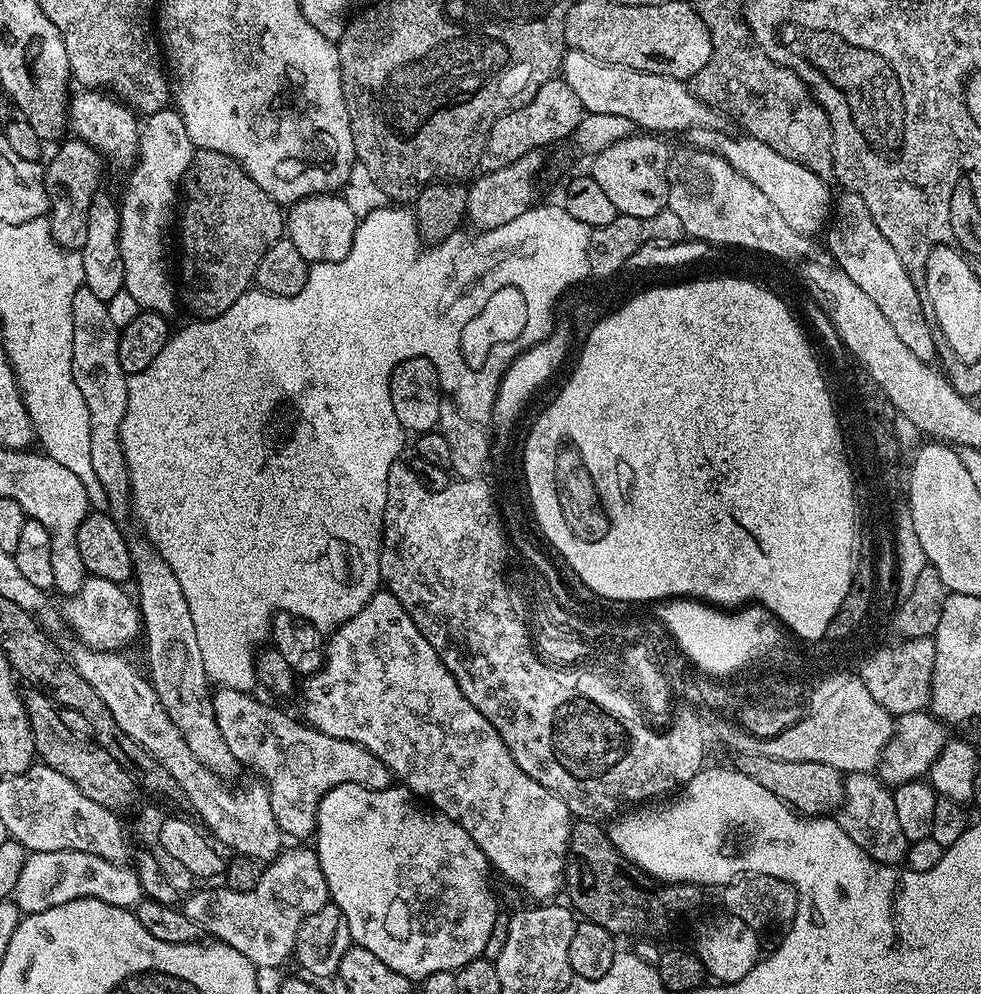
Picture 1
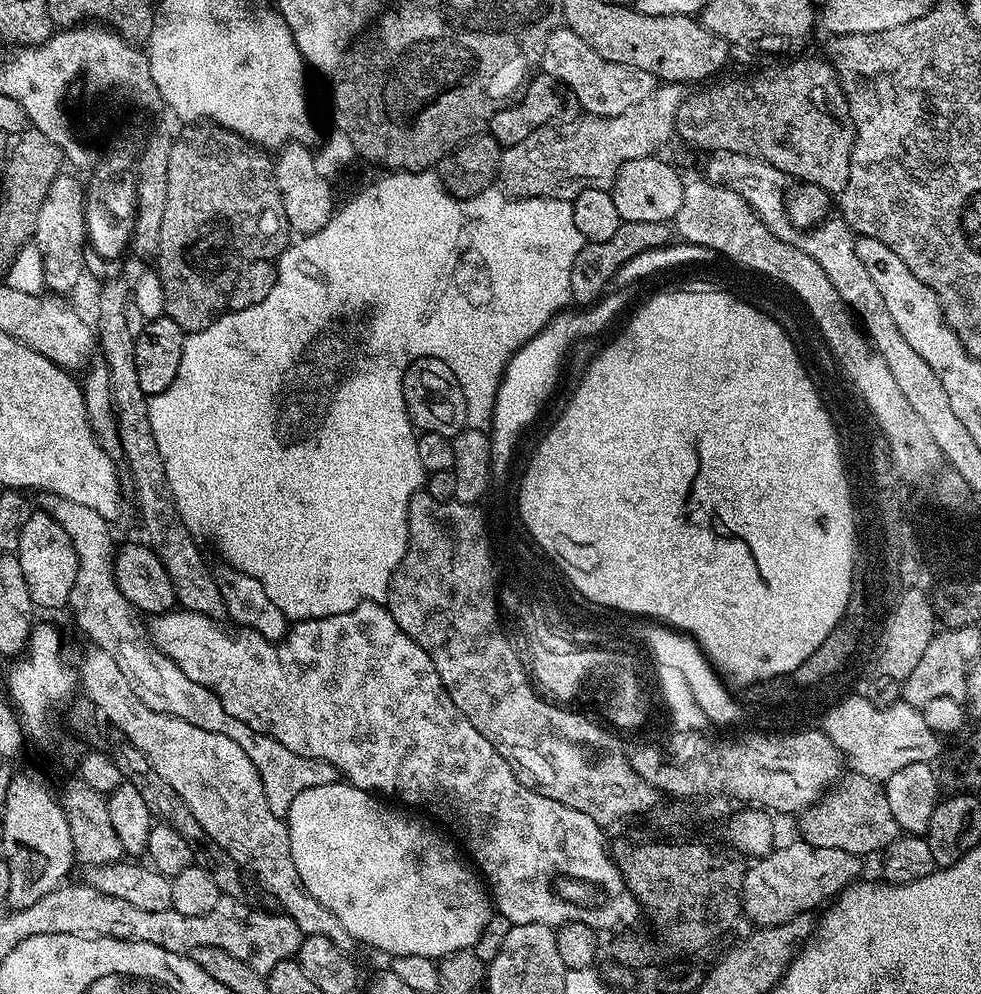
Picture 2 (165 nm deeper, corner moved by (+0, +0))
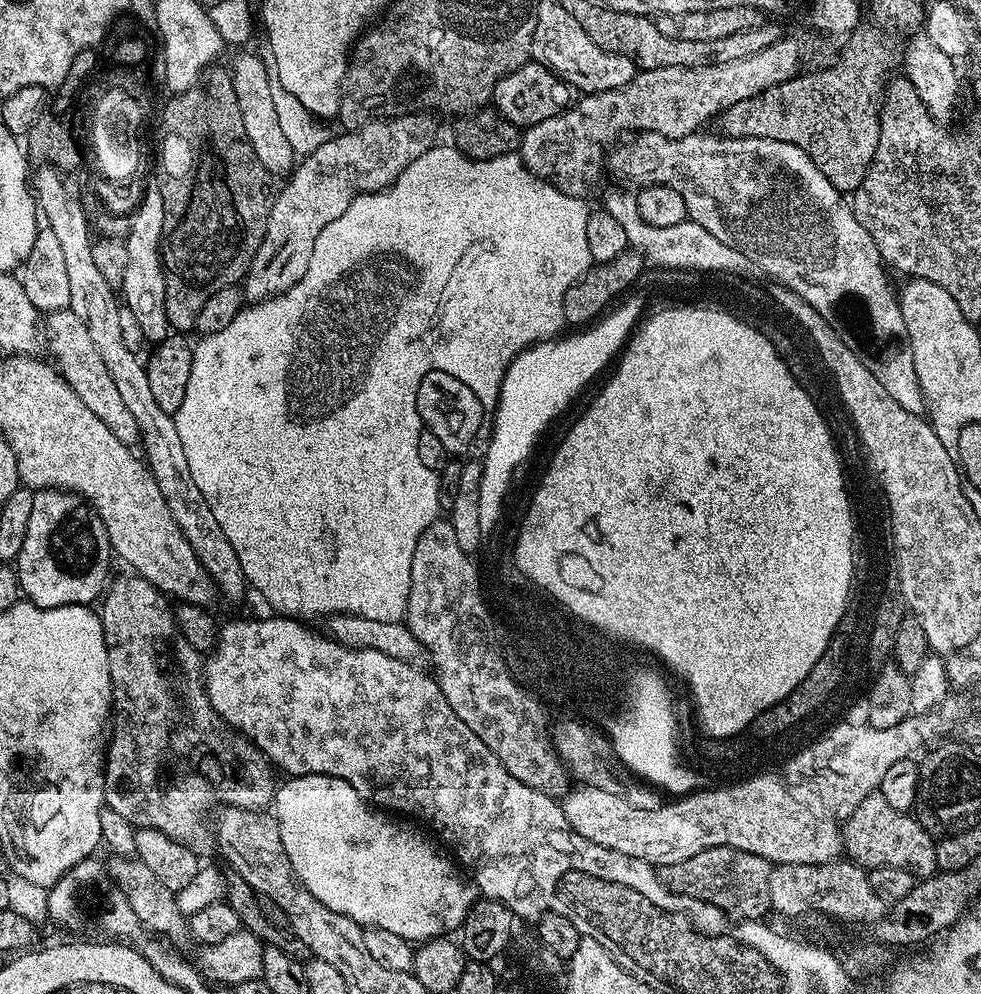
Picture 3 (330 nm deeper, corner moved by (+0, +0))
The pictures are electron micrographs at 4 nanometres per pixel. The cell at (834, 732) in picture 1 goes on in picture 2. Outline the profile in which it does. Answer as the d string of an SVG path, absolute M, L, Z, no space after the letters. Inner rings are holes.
M849 700L847 704L840 705L828 718L826 734L830 734L844 751L851 753L852 764L855 764L853 772L862 774L871 780L886 781L890 774L902 770L902 766L914 766L914 762L923 764L935 761L935 756L941 755L941 737L930 726L926 726L926 718L923 711L903 702L885 704L884 708L872 708L862 700Z

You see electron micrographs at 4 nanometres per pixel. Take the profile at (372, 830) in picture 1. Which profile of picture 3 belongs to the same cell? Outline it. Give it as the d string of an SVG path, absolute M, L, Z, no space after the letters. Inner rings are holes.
M294 776L285 781L277 787L274 797L282 846L286 846L286 858L290 858L300 885L310 890L322 906L330 906L330 910L350 917L364 928L391 930L413 942L435 940L459 929L478 899L476 885L435 843L428 841L427 831L377 810L360 797L354 786L333 776Z

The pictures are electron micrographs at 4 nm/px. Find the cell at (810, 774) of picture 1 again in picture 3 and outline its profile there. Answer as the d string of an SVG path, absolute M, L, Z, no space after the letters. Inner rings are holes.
M879 794L862 798L862 806L842 824L842 848L847 859L865 870L898 866L908 869L917 878L933 876L938 871L936 840L914 817L894 810Z

